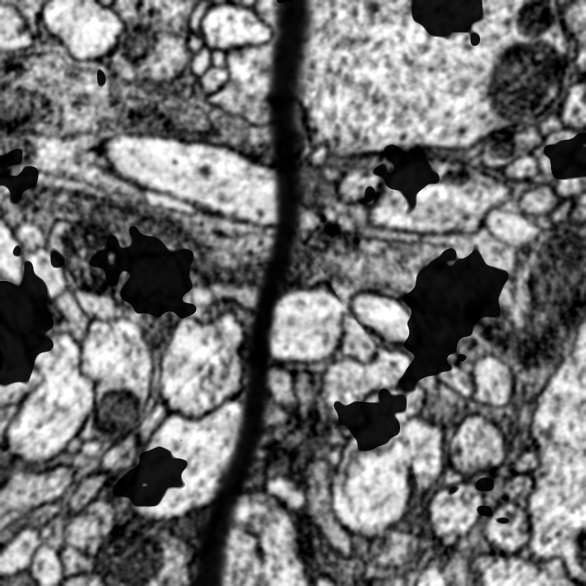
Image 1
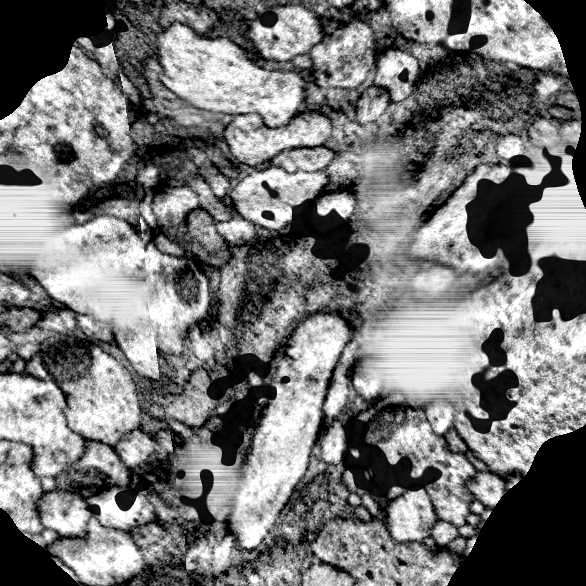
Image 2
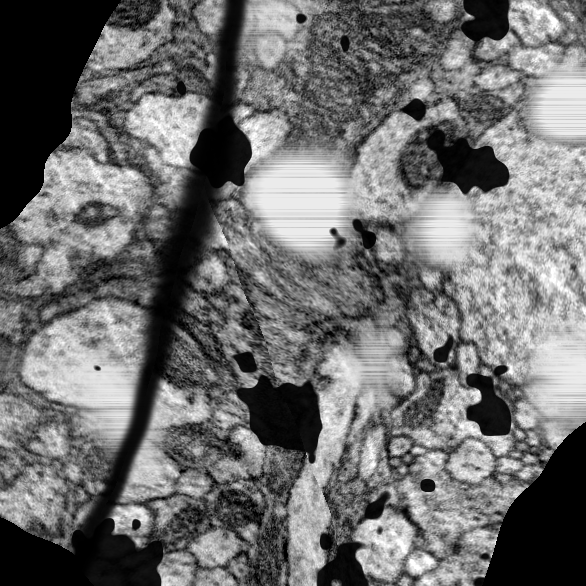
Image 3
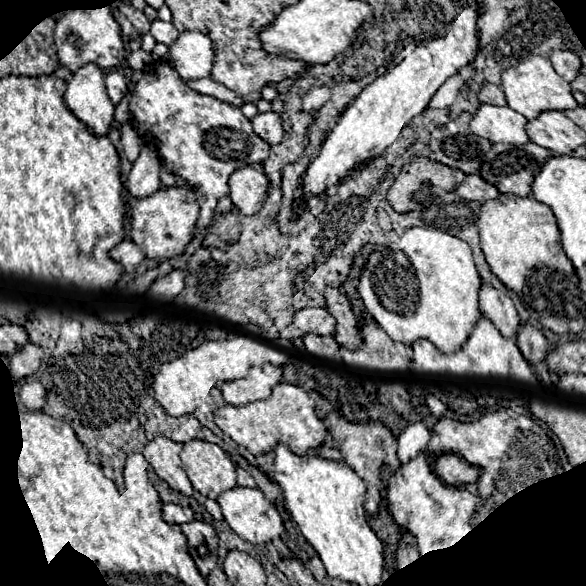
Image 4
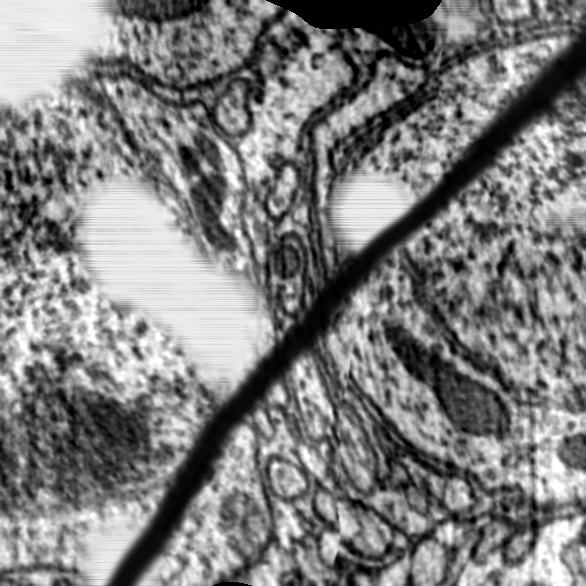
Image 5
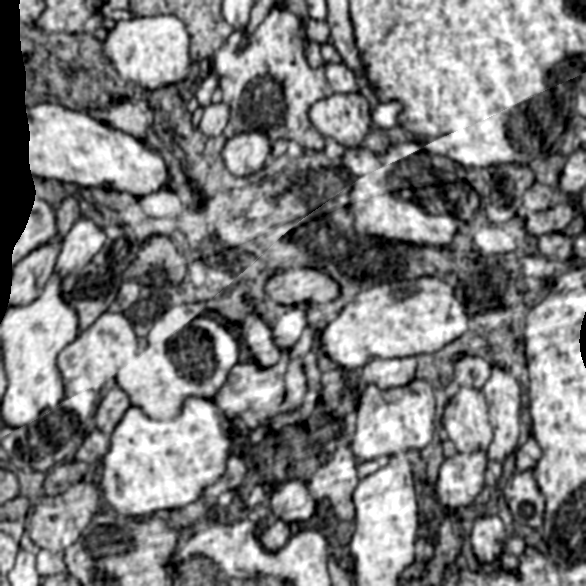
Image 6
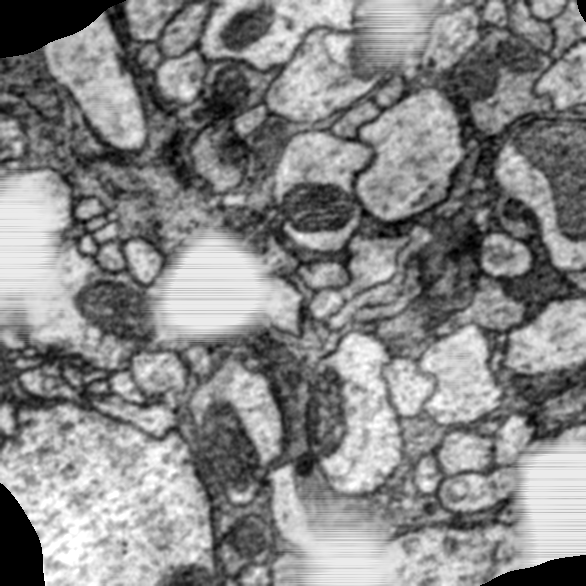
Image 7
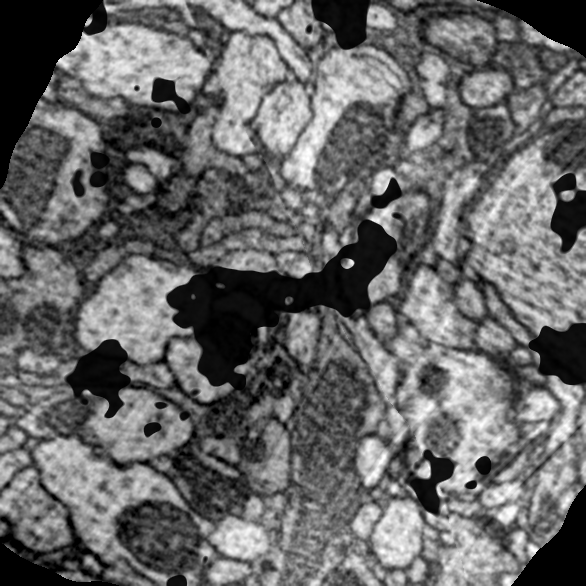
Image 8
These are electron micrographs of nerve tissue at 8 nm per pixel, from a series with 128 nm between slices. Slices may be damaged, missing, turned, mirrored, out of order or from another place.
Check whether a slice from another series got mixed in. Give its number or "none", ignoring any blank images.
5

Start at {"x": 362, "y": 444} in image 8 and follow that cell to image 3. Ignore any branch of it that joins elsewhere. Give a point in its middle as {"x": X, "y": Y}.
{"x": 398, "y": 373}

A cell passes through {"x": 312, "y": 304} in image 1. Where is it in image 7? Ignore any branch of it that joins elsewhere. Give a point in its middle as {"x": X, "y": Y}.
{"x": 356, "y": 440}

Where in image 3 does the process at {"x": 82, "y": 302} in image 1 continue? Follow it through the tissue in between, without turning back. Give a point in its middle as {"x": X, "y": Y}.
{"x": 194, "y": 484}

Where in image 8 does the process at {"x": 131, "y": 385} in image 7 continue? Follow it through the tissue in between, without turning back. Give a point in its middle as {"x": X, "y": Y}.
{"x": 470, "y": 304}

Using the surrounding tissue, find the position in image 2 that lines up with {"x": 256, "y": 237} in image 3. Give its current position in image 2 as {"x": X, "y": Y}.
{"x": 297, "y": 259}

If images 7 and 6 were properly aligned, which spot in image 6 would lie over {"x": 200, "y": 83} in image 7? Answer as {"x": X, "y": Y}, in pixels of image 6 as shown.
{"x": 97, "y": 252}

